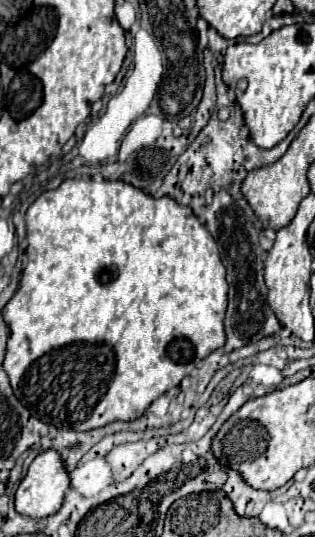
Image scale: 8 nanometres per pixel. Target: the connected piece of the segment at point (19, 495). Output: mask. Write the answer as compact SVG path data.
M46 450L32 460L24 480L20 482L16 490L16 510L30 518L44 518L44 516L56 514L64 502L64 494L68 488L70 488L70 472L62 462L60 452Z

